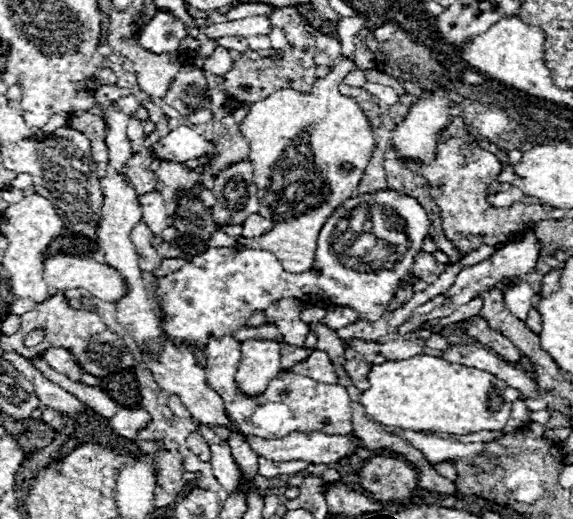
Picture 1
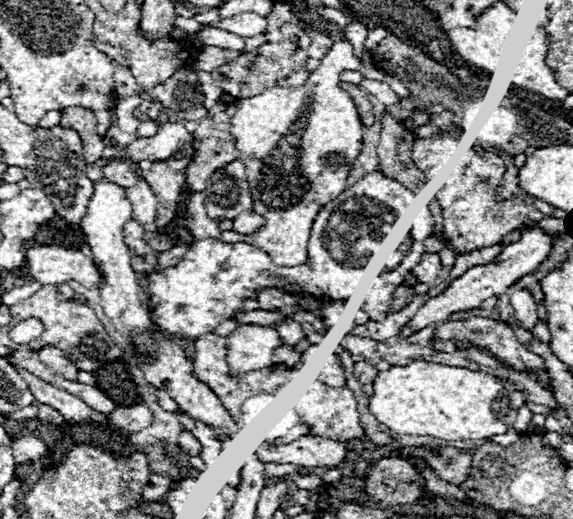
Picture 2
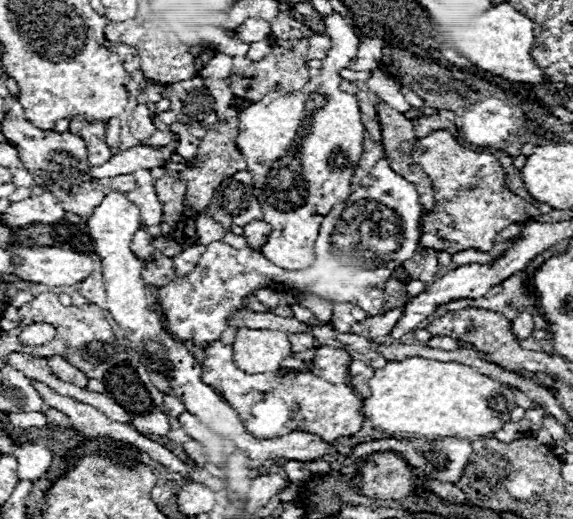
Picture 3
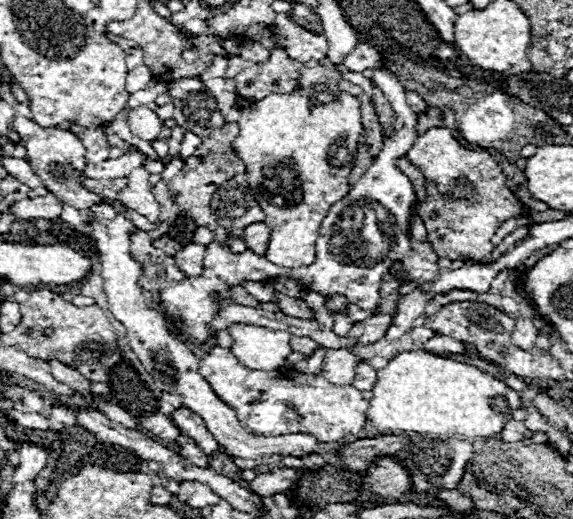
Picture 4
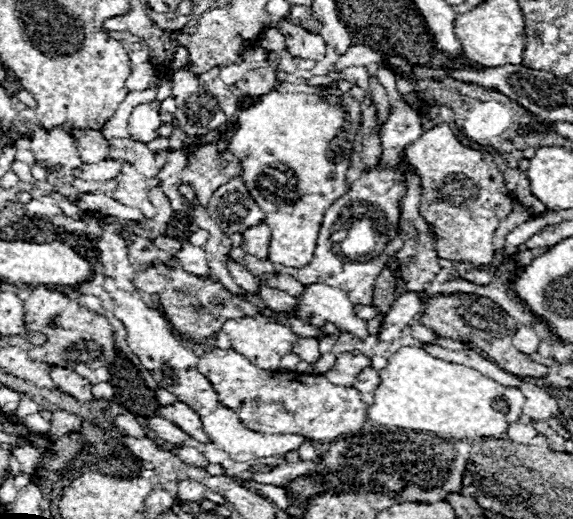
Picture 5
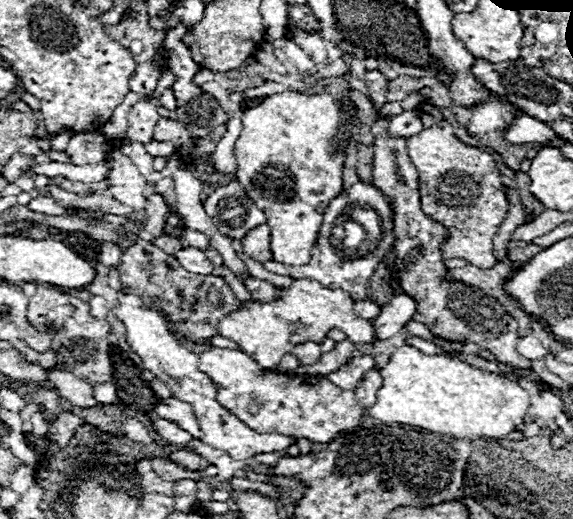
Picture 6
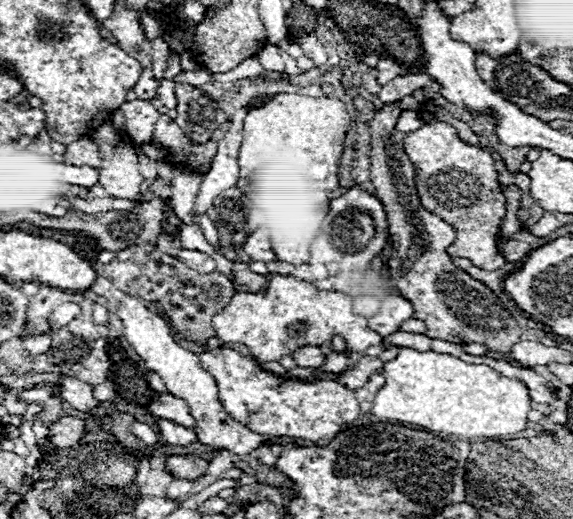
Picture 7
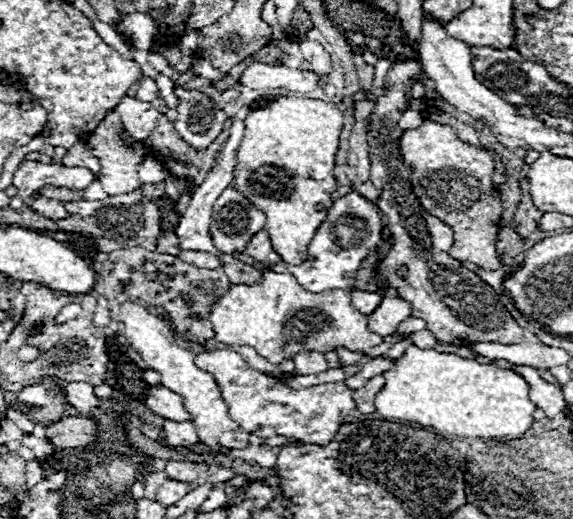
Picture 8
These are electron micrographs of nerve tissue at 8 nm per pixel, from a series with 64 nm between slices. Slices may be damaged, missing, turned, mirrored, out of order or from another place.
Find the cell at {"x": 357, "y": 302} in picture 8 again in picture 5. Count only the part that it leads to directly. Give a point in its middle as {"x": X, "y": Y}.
{"x": 364, "y": 312}

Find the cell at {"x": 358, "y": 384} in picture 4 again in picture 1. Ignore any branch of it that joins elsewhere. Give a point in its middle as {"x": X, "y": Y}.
{"x": 358, "y": 371}

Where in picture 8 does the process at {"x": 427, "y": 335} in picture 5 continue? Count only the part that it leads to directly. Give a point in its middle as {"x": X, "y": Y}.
{"x": 413, "y": 325}

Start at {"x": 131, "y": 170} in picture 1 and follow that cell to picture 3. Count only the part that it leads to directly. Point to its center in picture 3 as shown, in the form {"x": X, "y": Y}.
{"x": 122, "y": 183}

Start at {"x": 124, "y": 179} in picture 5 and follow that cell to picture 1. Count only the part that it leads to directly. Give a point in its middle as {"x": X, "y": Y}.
{"x": 155, "y": 213}

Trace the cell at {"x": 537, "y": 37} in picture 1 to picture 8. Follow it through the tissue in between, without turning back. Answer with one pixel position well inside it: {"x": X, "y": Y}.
{"x": 490, "y": 22}

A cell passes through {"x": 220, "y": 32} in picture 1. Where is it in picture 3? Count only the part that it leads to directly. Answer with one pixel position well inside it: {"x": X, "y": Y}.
{"x": 254, "y": 30}

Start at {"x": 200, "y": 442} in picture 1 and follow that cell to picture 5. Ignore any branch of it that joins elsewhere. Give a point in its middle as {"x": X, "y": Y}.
{"x": 189, "y": 455}

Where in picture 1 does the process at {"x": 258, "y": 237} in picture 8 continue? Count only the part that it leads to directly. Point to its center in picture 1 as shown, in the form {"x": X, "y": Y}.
{"x": 254, "y": 226}

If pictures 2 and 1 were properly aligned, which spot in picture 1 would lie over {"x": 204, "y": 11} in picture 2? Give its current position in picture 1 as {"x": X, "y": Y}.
{"x": 212, "y": 16}

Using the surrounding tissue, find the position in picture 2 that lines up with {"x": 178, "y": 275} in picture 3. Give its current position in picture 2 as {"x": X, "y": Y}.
{"x": 168, "y": 269}

